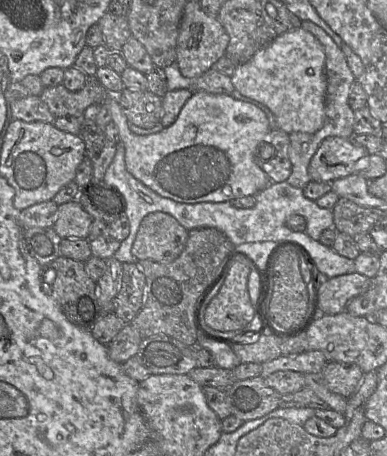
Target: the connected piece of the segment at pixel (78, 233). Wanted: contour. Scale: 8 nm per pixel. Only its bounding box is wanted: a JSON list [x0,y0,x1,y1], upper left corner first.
[53,200,93,239]

